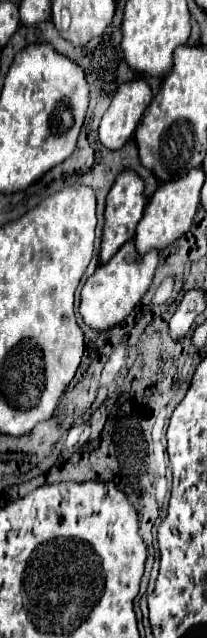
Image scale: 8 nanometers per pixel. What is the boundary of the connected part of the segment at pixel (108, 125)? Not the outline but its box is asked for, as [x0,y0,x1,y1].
[100,80,152,150]

